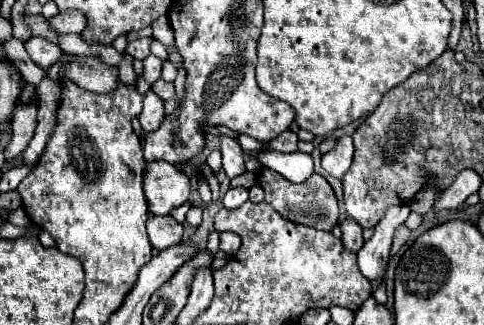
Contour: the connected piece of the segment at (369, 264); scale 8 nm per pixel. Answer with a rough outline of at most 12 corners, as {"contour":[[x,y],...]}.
{"contour":[[405,204],[389,206],[373,236],[357,252],[367,280],[383,280],[395,230],[407,220]]}

